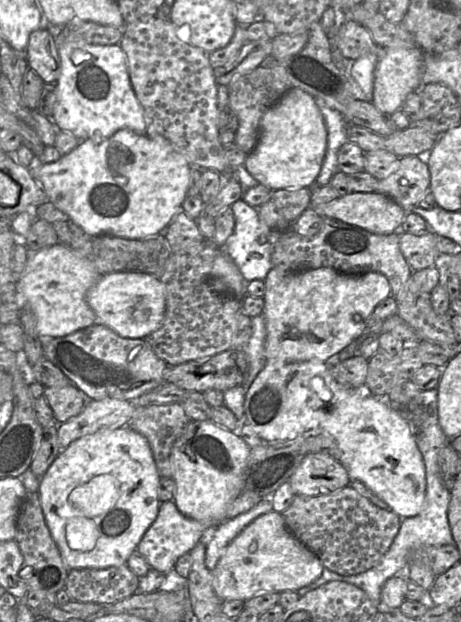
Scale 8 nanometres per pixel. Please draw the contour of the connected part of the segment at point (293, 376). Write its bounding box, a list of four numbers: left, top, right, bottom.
[244,360,426,518]

